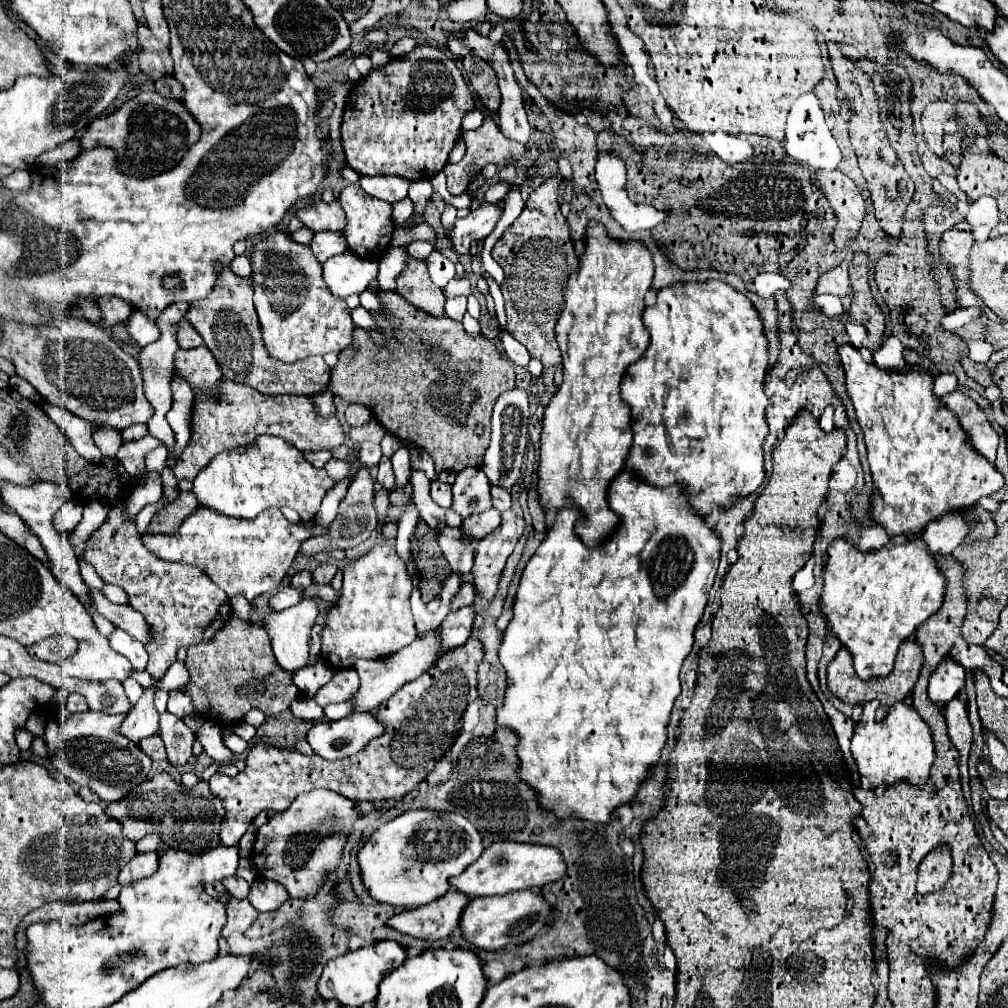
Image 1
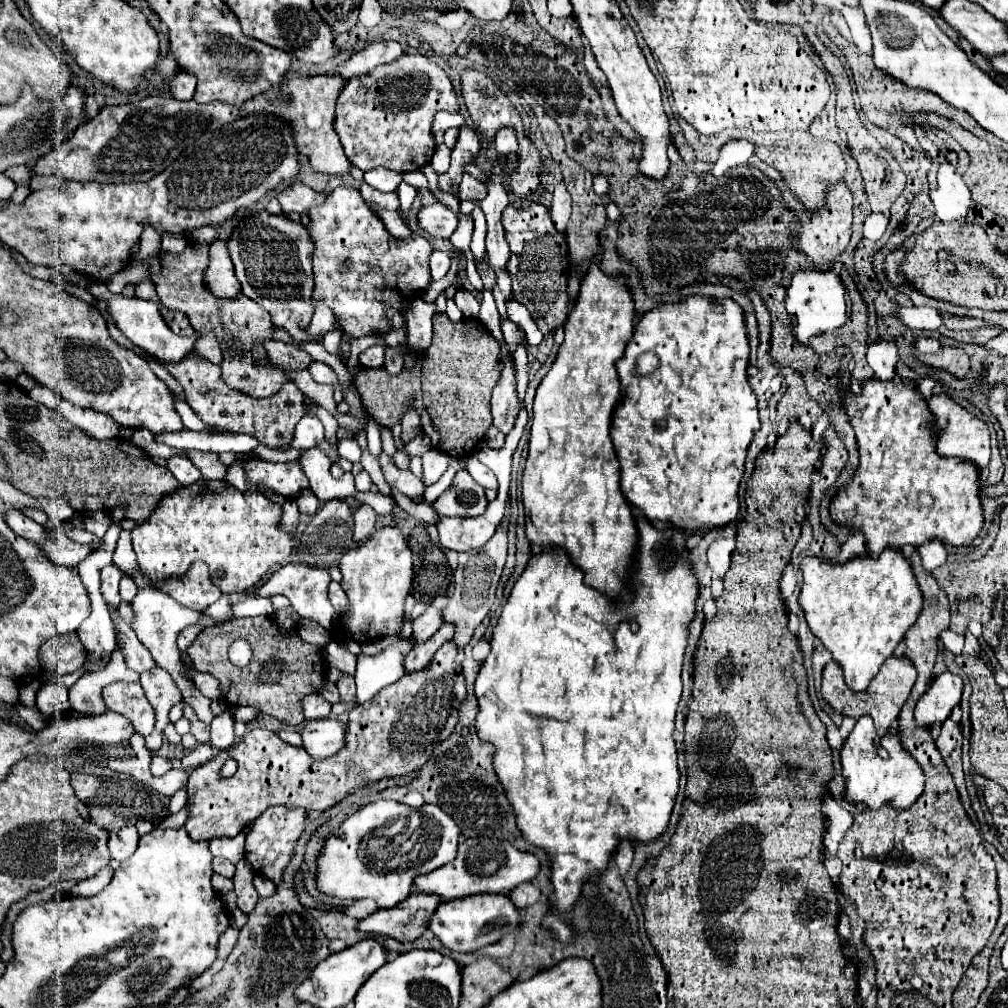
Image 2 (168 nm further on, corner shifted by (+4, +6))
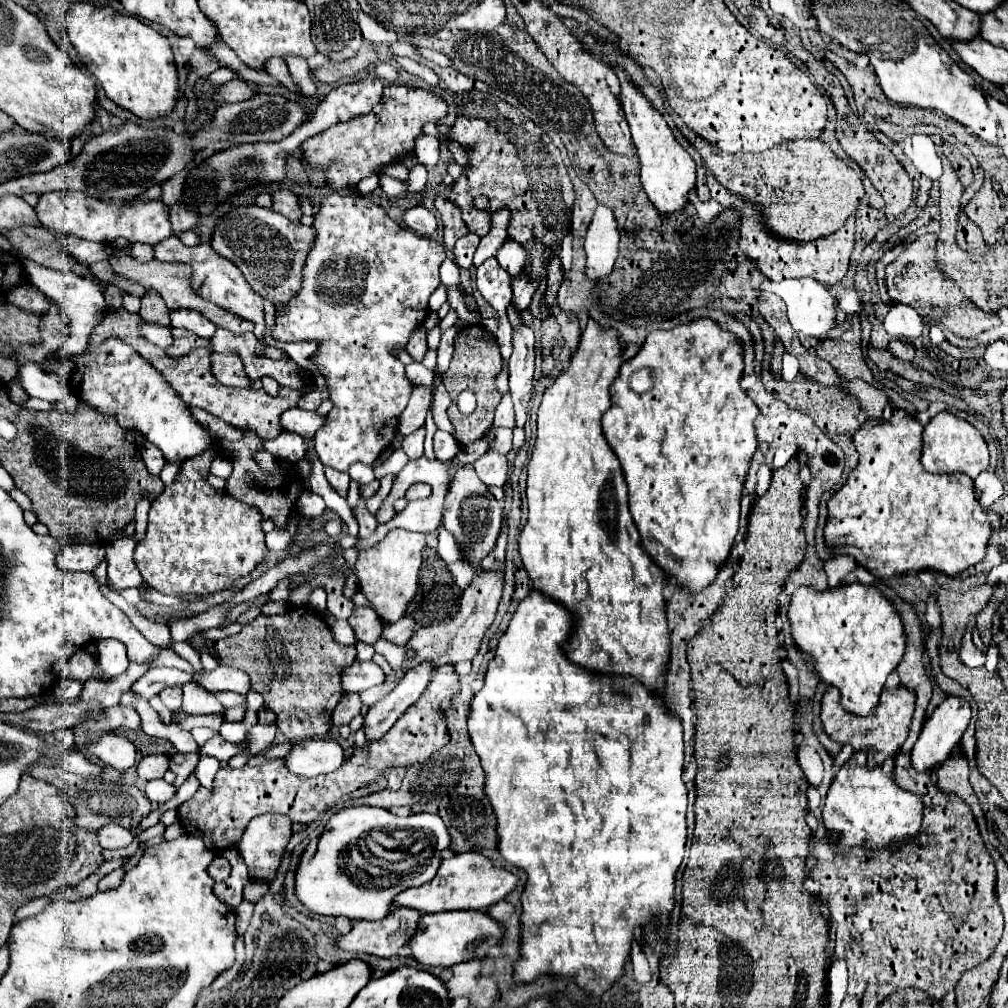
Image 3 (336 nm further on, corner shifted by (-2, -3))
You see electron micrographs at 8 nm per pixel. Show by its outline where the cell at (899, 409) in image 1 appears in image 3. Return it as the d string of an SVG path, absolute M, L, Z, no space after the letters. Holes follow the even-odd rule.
M903 409L893 411L891 419L867 419L853 435L859 465L827 503L829 519L825 525L825 543L835 555L855 557L859 565L881 579L921 569L957 575L985 557L991 527L987 511L975 497L973 479L965 473L957 473L957 483L953 483L955 475L937 475L921 469L921 433L923 425Z

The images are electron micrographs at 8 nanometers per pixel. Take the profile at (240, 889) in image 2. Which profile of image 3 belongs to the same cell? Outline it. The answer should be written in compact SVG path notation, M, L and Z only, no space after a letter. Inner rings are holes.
M243 899L243 903L235 909L235 913L237 913L237 933L243 935L243 933L247 931L249 919L251 919L251 915L253 915L253 903L247 901L247 899Z

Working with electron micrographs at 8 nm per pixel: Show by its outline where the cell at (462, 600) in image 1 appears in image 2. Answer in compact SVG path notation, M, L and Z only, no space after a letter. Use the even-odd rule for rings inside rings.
M429 606L415 622L413 622L413 636L415 636L415 646L429 640L441 626L439 620L439 610Z

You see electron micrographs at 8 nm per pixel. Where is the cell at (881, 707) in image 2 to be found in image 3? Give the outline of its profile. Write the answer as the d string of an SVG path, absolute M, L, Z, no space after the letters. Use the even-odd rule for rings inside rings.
M903 685L899 687L885 687L881 693L881 701L879 705L873 709L873 713L869 717L853 717L853 713L845 713L845 709L841 709L841 695L837 693L837 689L827 687L823 701L821 701L821 719L823 719L823 727L825 731L839 743L849 743L853 745L853 749L867 749L869 753L869 763L871 765L883 765L885 759L897 755L897 751L901 749L903 741L907 739L907 731L909 731L909 723L911 723L911 715L915 709L915 693L913 689L903 689Z

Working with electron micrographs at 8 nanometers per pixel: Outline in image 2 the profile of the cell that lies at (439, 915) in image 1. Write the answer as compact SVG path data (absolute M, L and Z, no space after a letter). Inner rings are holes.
M411 894L395 908L377 910L357 924L357 930L367 934L391 936L397 942L417 940L427 930L431 912L439 906L439 898L431 894Z

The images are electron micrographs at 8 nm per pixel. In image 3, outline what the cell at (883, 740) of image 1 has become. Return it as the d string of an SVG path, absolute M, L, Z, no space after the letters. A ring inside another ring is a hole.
M857 753L835 775L823 807L823 823L831 833L839 833L837 847L845 851L861 845L865 849L893 847L893 841L911 839L921 827L923 801L915 793L901 789L893 781L893 773L883 767L869 769L857 763Z

